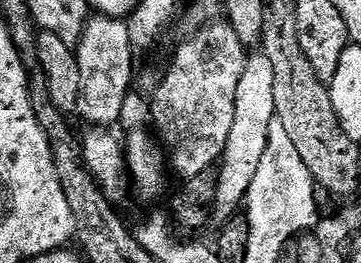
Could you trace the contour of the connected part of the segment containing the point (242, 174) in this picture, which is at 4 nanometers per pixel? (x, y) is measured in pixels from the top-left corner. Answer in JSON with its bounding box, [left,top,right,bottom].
[214,54,276,222]

